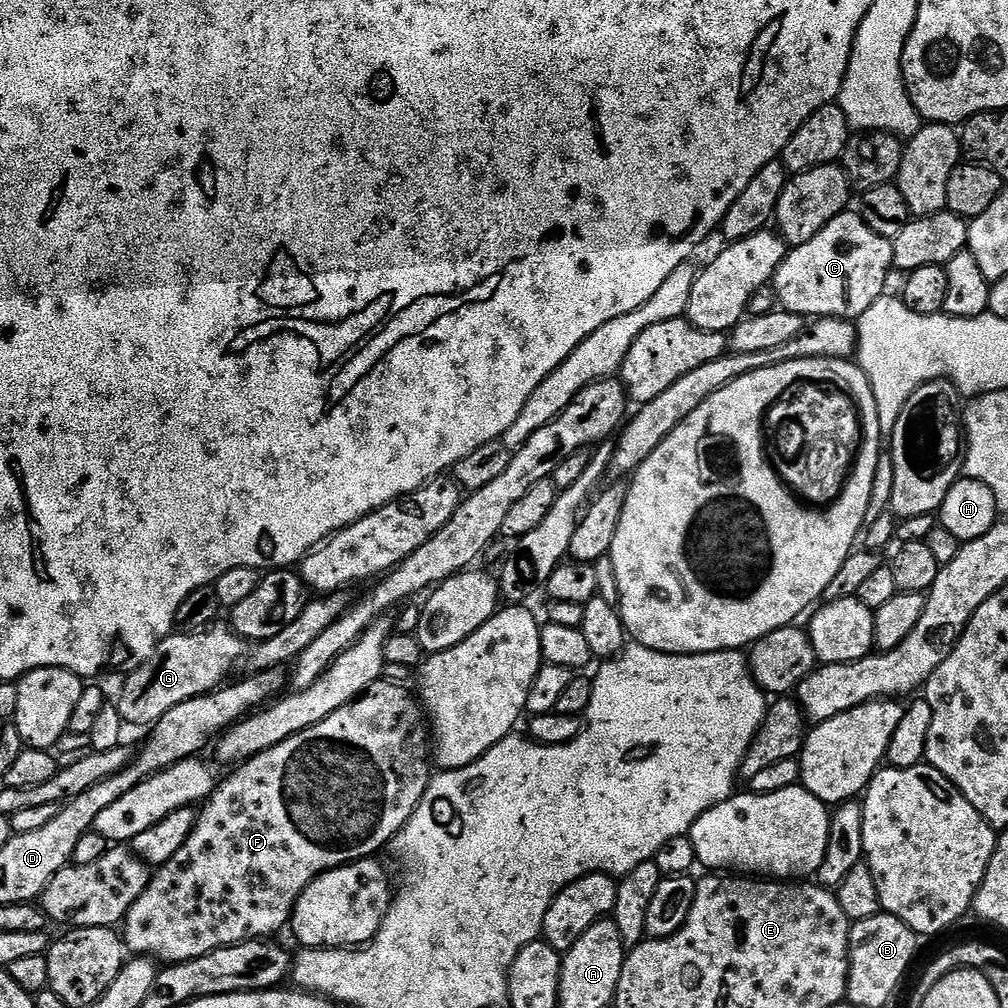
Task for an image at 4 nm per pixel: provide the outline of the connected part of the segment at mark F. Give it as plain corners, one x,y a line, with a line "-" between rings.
381,678
374,682
374,686
370,686
363,696
351,700
346,706
342,706
342,710
334,710
334,714
318,722
318,726
310,726
286,738
286,742
278,742
278,746
251,756
235,769
237,772
233,776
228,776
225,780
223,777
217,783
212,795
203,801
194,830
190,838
186,838
182,850
178,850
178,854
174,854
170,862
159,865
153,871
151,882
146,886
146,890
142,890
142,898
138,898
138,902
134,902
134,906
130,906
130,910
124,915
122,935
129,953
140,958
151,958
165,965
181,964
187,960
202,958
202,954
210,954
219,948
240,944
244,940
275,937
275,932
280,932
283,928
285,931
289,927
292,911
302,890
306,890
306,886
310,886
314,878
318,878
323,872
329,872
331,868
351,864
353,860
375,857
376,851
384,843
385,847
396,839
396,835
404,829
404,823
414,814
418,802
422,802
428,782
434,775
434,764
430,759
430,728
426,723
426,713
421,701
414,695
413,689
411,692
410,689
388,679

